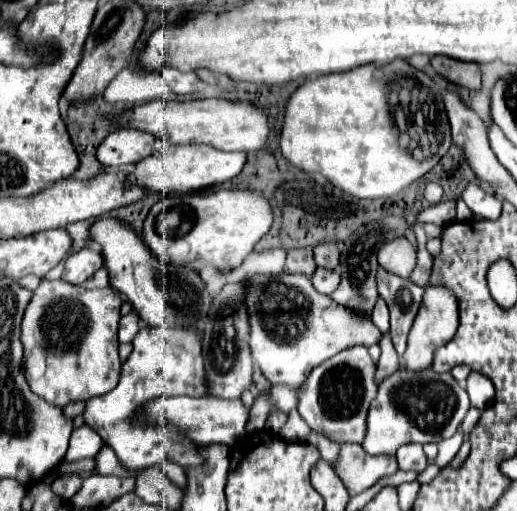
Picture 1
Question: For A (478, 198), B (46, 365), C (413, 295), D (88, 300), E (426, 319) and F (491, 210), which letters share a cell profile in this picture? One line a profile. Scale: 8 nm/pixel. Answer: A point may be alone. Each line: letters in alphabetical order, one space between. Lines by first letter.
A F
B D
C
E

